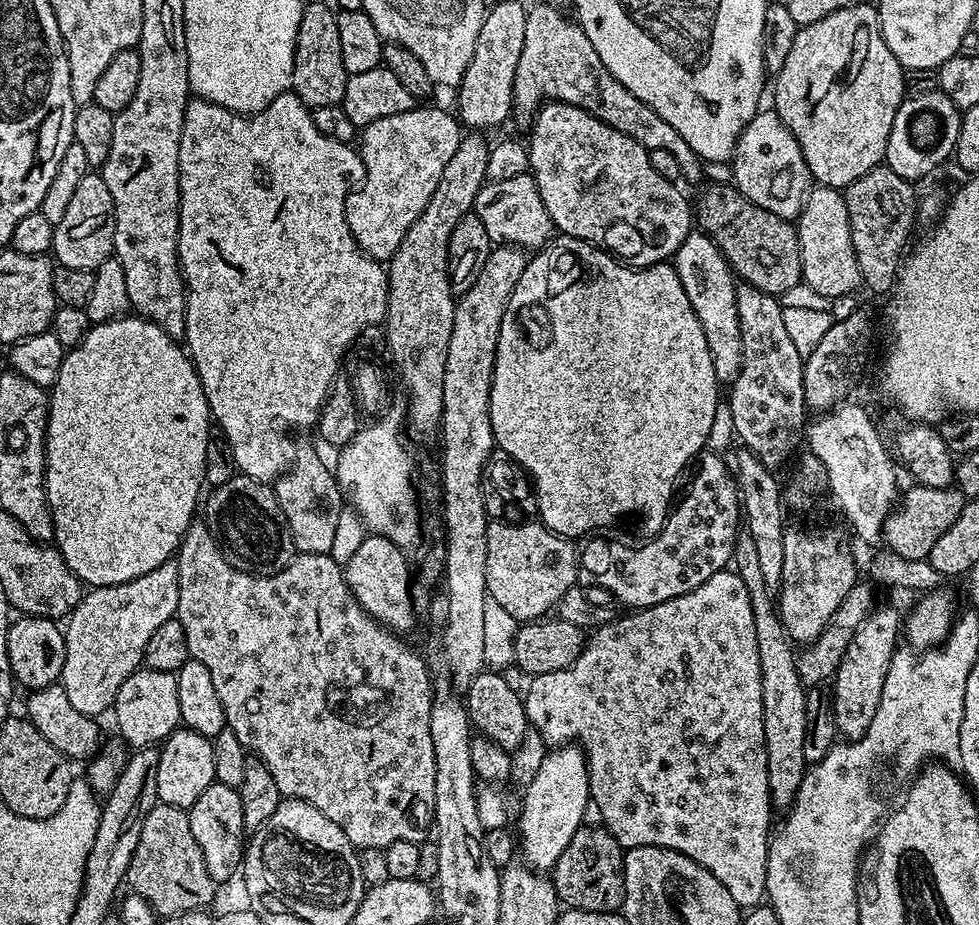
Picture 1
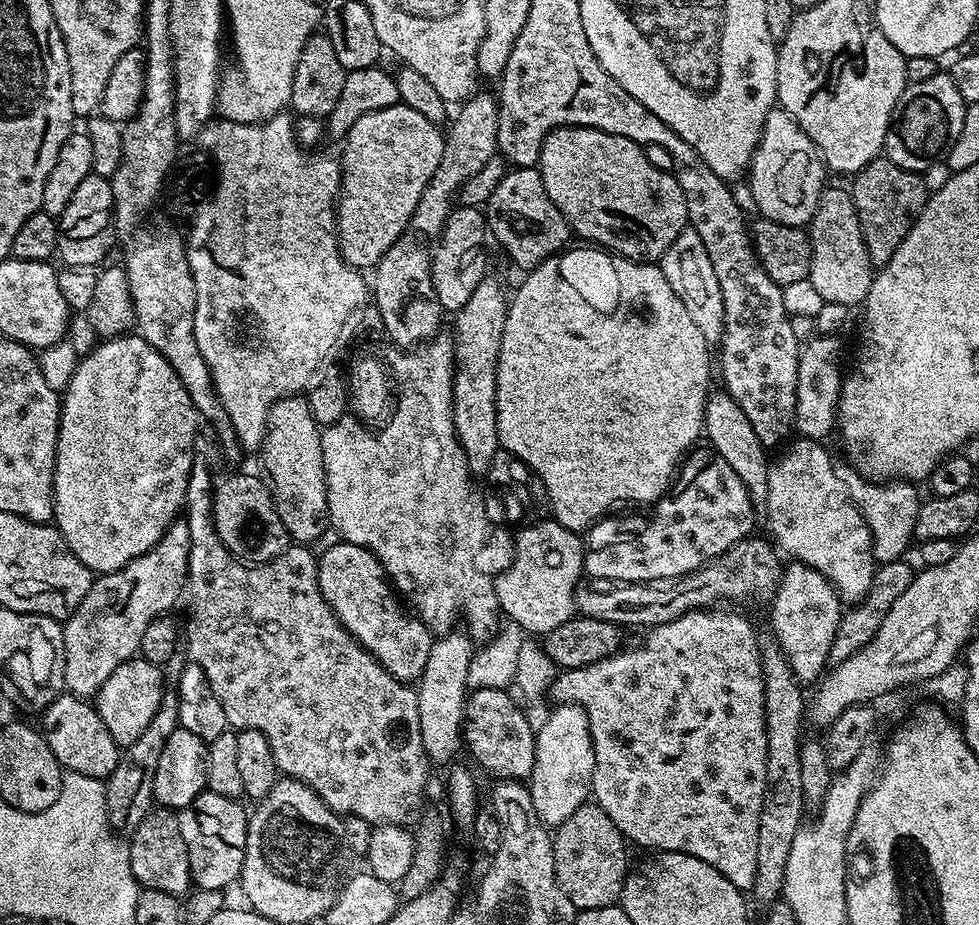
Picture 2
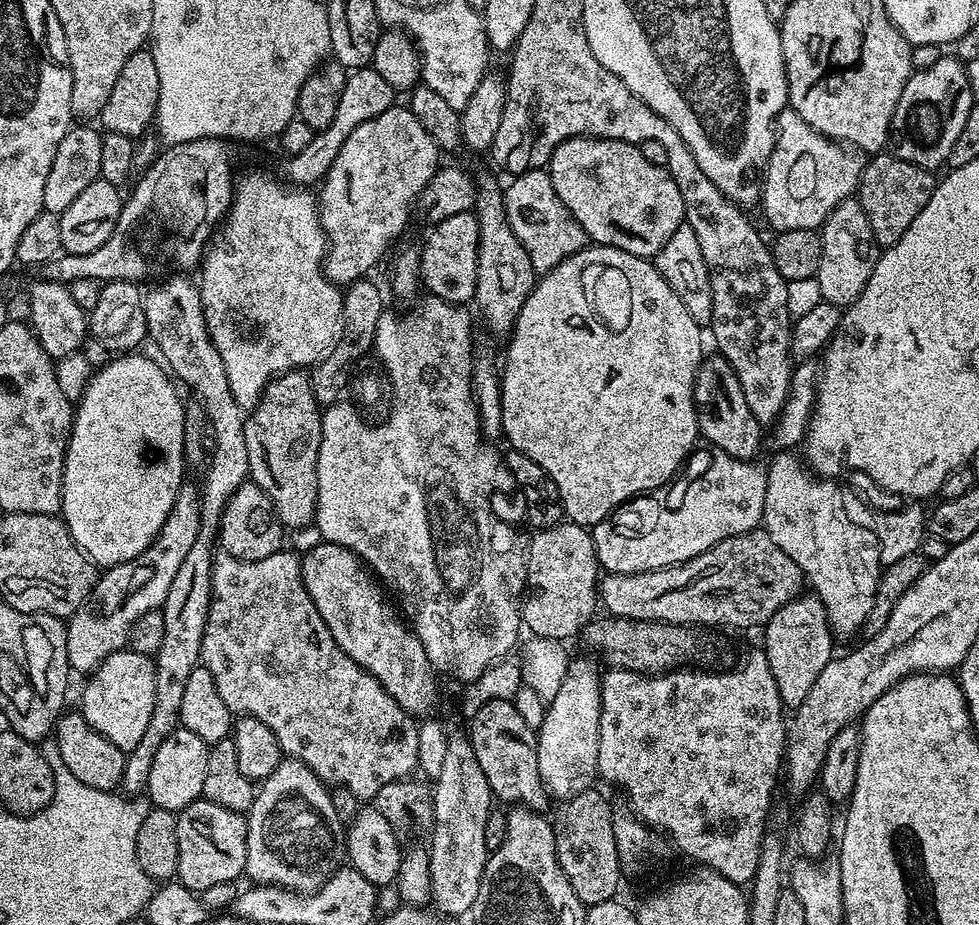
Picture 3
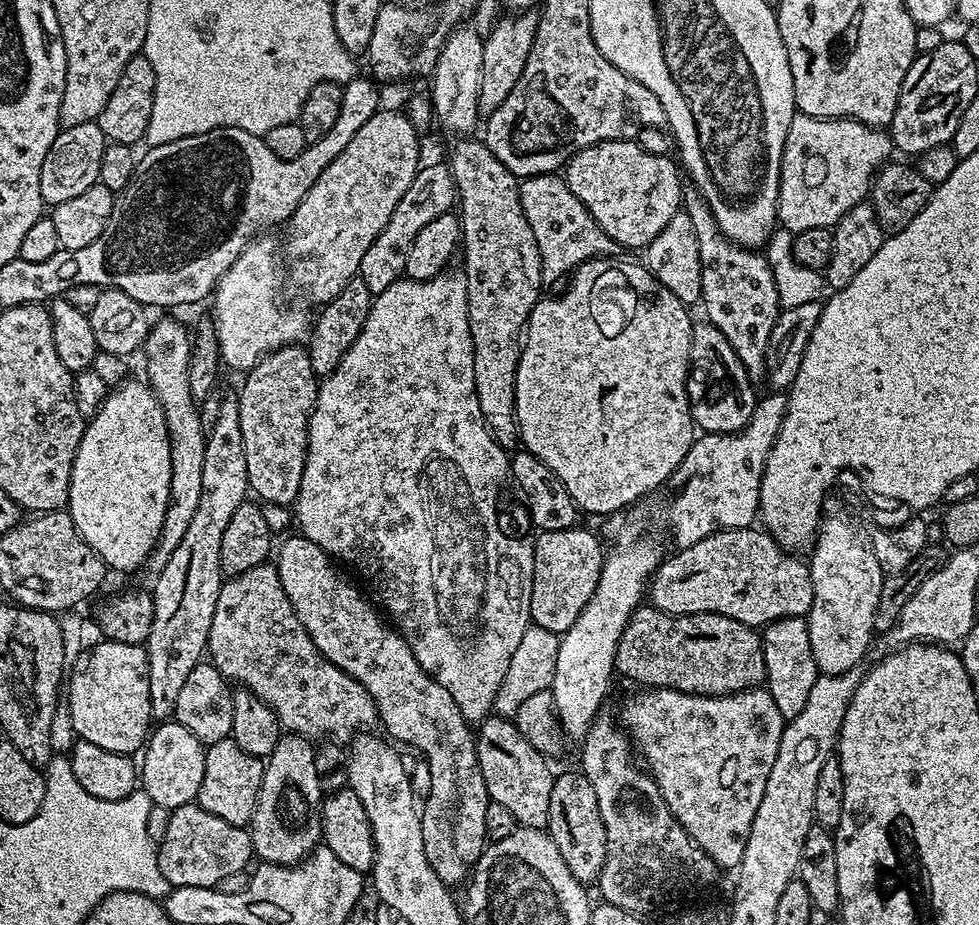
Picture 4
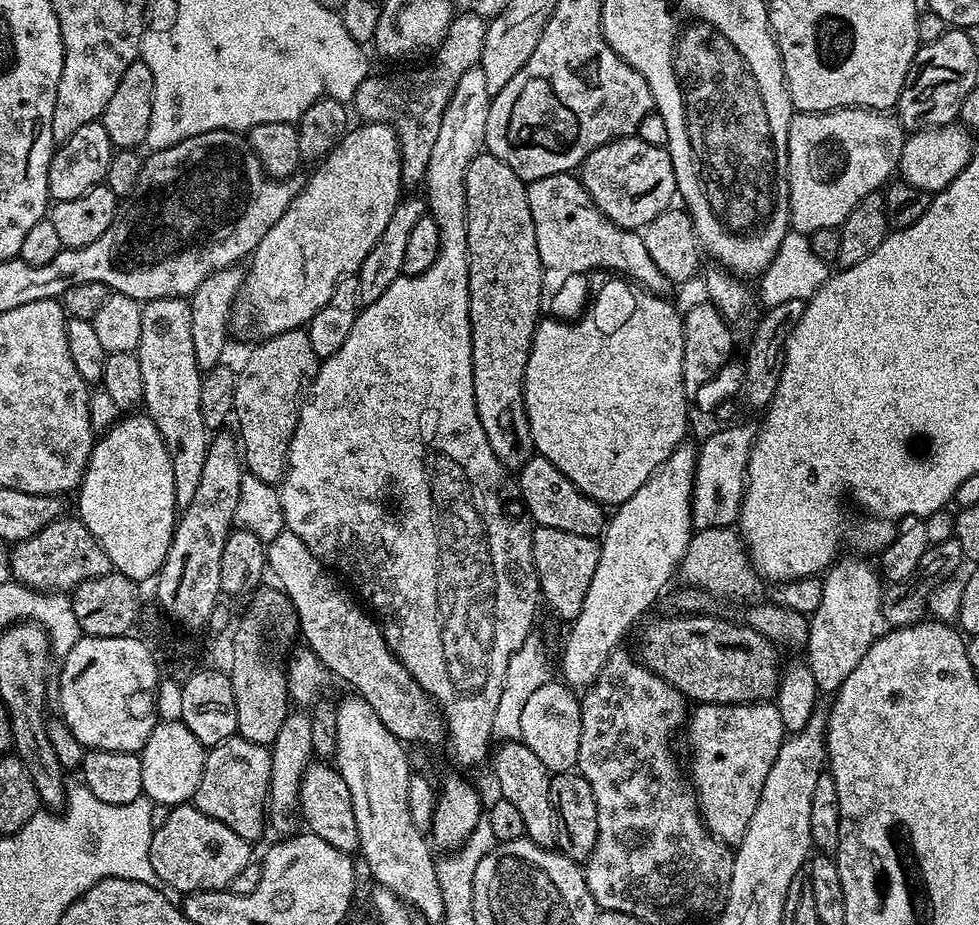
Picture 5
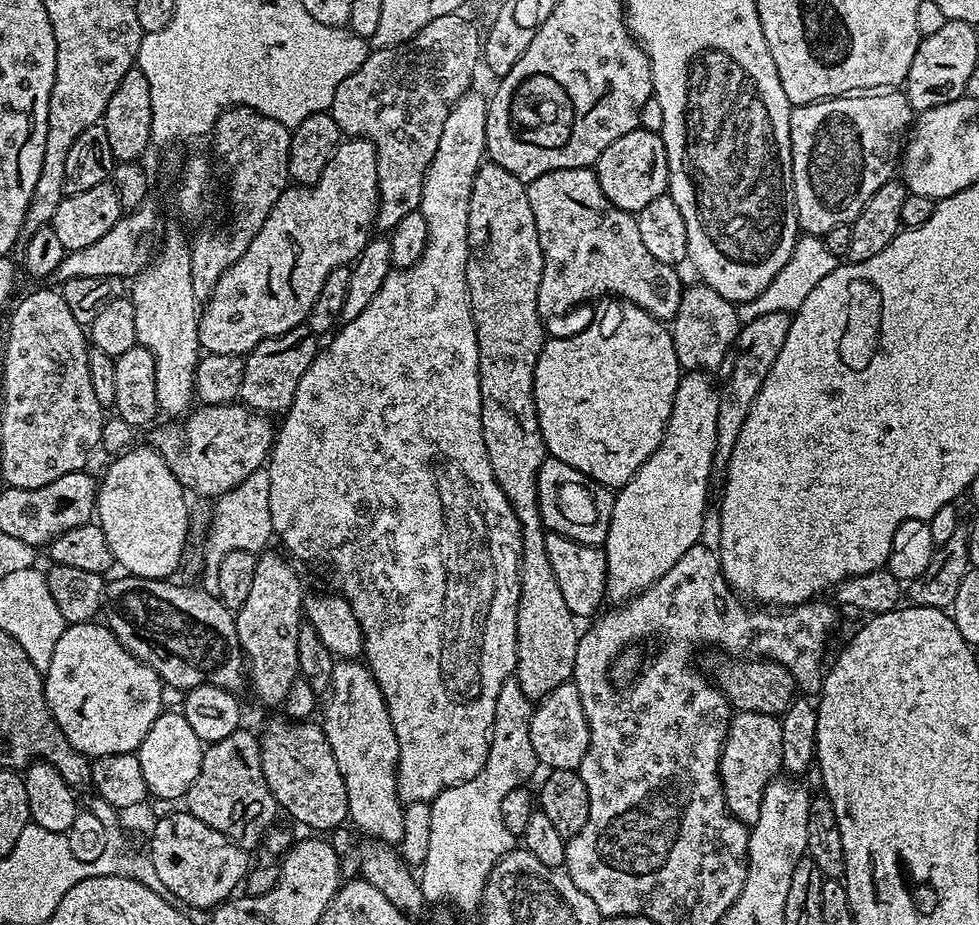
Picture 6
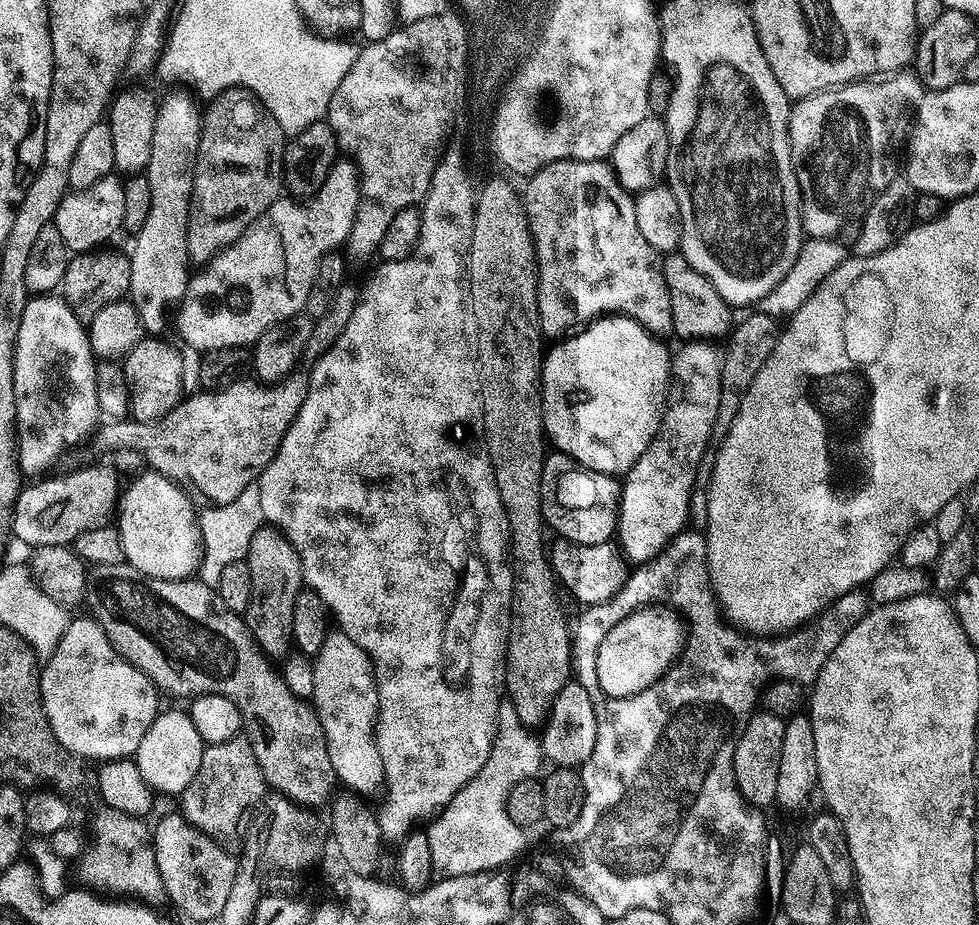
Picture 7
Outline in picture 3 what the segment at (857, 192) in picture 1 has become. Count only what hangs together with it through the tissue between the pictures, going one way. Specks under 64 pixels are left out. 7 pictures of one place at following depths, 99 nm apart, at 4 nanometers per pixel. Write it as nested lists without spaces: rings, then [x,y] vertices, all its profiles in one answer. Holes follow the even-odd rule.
[[[881,150],[865,163],[860,172],[858,199],[862,210],[866,210],[866,218],[870,218],[870,230],[874,230],[881,249],[894,246],[910,230],[910,222],[922,214],[922,206],[930,202],[930,194],[934,194],[938,183],[937,177],[932,176],[935,175],[929,169],[914,166],[914,162],[898,158],[891,150]]]

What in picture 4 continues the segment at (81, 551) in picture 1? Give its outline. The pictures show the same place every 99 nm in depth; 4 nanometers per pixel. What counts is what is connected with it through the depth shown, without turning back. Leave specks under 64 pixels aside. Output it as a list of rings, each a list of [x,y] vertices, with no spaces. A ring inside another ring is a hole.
[[[129,378],[113,387],[101,408],[87,421],[78,454],[74,458],[67,512],[82,538],[99,554],[109,569],[132,572],[151,557],[160,539],[170,498],[170,438],[162,406],[143,379]]]

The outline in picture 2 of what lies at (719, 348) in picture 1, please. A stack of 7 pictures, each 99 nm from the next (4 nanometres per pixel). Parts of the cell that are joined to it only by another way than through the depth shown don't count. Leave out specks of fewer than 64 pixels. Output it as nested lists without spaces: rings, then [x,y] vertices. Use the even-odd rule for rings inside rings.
[[[691,226],[684,228],[682,234],[678,234],[674,242],[670,242],[670,246],[658,261],[658,267],[662,270],[666,282],[670,282],[670,290],[674,290],[682,306],[686,306],[686,314],[690,314],[694,326],[702,330],[709,345],[719,345],[724,339],[722,290],[718,286],[718,277],[714,275],[710,254],[706,254],[706,245]]]

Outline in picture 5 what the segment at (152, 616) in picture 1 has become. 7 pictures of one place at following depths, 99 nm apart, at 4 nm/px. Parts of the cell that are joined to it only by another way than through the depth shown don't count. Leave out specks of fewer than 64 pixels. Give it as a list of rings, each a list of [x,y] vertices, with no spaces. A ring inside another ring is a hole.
[[[184,298],[150,300],[142,307],[142,338],[135,354],[142,366],[143,407],[146,415],[152,419],[166,450],[170,454],[170,470],[174,470],[174,498],[177,509],[190,506],[194,494],[198,491],[198,481],[202,479],[202,466],[206,466],[206,454],[210,431],[203,424],[199,399],[202,372],[196,367],[194,354],[194,334],[190,334],[190,303]]]

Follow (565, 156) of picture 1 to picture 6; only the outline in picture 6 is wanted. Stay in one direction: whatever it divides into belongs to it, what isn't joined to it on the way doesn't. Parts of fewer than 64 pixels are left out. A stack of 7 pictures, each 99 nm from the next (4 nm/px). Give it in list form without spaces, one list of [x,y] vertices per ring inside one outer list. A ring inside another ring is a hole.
[[[642,127],[630,130],[630,134],[622,134],[618,142],[610,142],[610,146],[602,150],[594,171],[598,186],[602,186],[602,194],[606,194],[614,206],[633,214],[642,211],[668,190],[668,159],[663,135]]]

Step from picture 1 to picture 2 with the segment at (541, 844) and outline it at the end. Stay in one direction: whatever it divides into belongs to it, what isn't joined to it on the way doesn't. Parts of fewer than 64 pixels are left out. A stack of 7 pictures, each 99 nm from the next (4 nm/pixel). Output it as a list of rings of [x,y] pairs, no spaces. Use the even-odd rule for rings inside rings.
[[[556,704],[546,726],[536,732],[536,757],[530,777],[532,805],[541,824],[555,830],[589,799],[594,774],[594,746],[586,710],[579,704]]]

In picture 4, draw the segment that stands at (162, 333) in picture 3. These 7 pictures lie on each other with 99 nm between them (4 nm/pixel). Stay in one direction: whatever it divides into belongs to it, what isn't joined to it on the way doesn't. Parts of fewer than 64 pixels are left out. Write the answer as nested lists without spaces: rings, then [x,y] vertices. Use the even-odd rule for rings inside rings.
[[[225,399],[221,416],[206,438],[206,458],[202,462],[202,498],[178,550],[159,569],[160,577],[150,588],[154,602],[154,626],[147,642],[150,666],[150,706],[152,719],[164,722],[176,711],[182,686],[190,670],[206,656],[210,626],[214,622],[214,606],[222,583],[220,551],[222,534],[234,510],[250,496],[246,474],[246,446],[242,446],[242,422],[238,422],[238,399]]]

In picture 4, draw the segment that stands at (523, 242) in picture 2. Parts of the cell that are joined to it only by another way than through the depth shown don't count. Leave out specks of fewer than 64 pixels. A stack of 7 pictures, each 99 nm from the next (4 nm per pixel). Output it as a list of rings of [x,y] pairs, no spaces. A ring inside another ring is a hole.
[[[556,174],[529,176],[519,181],[520,201],[526,214],[526,222],[530,222],[530,230],[534,230],[534,242],[538,242],[540,255],[540,279],[556,280],[563,272],[576,268],[579,264],[587,265],[597,258],[612,258],[617,255],[618,245],[607,236],[594,222],[594,218],[574,198],[568,189],[568,183]]]

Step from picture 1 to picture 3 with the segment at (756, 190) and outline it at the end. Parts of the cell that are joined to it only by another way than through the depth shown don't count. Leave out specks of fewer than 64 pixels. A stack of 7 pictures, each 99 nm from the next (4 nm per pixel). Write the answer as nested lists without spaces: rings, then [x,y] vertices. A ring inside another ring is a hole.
[[[790,106],[784,107],[777,116],[776,126],[776,145],[762,173],[759,203],[764,204],[764,216],[776,227],[777,233],[807,228],[819,229],[825,218],[859,189],[860,172],[865,161],[845,145],[828,139],[821,132],[815,132]]]

